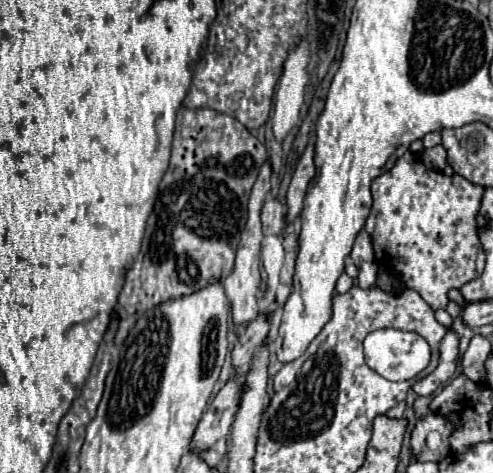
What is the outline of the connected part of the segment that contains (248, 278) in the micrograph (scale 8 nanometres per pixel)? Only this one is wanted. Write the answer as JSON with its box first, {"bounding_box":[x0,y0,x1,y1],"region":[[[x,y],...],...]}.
{"bounding_box":[223,162,271,332],"region":[[[265,162],[265,164],[261,166],[261,170],[259,170],[257,182],[255,182],[253,192],[251,192],[251,198],[249,198],[249,220],[247,220],[247,226],[245,226],[245,238],[241,238],[241,242],[239,242],[239,246],[237,246],[235,268],[233,268],[233,272],[223,280],[225,294],[227,294],[229,302],[231,302],[233,320],[235,320],[235,324],[237,324],[237,330],[239,330],[239,332],[243,330],[243,324],[255,320],[257,314],[259,314],[259,308],[257,308],[257,290],[259,290],[259,284],[261,284],[261,276],[259,276],[259,248],[261,248],[261,240],[263,240],[259,212],[261,212],[263,200],[265,200],[265,196],[269,194],[269,190],[271,190],[271,164]]]}

